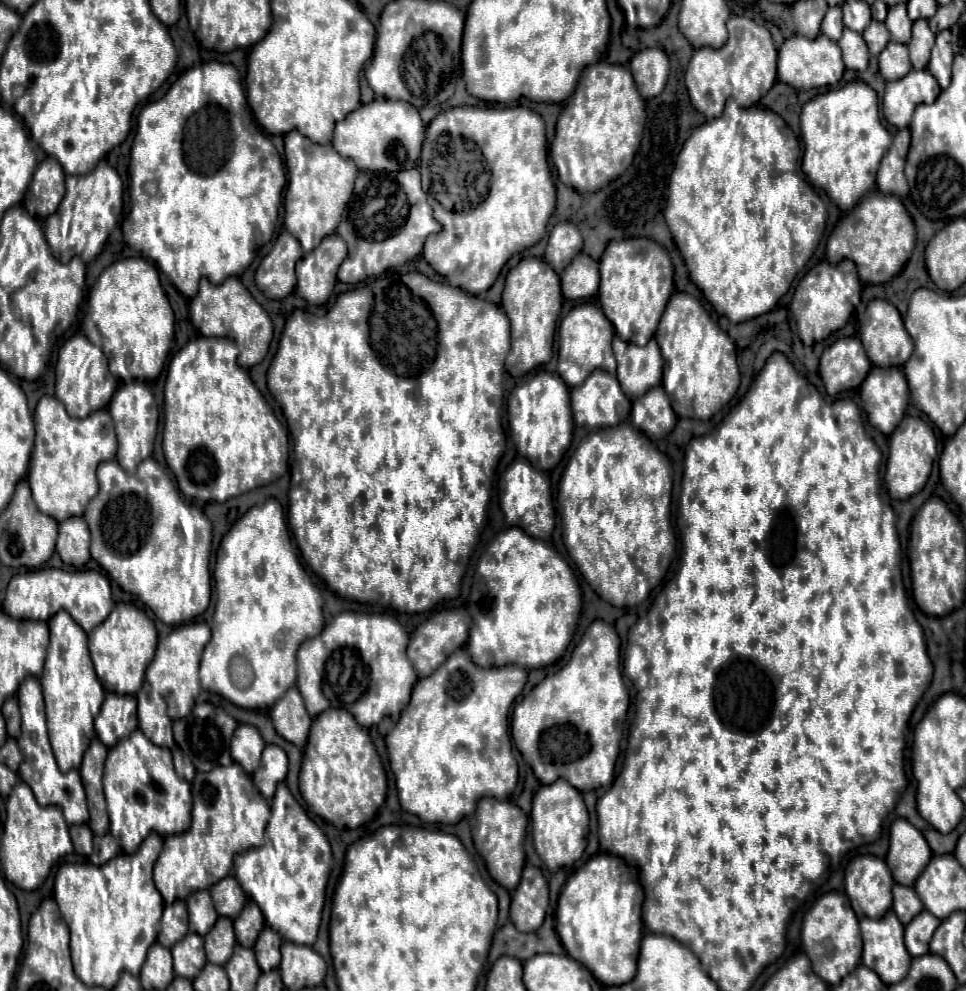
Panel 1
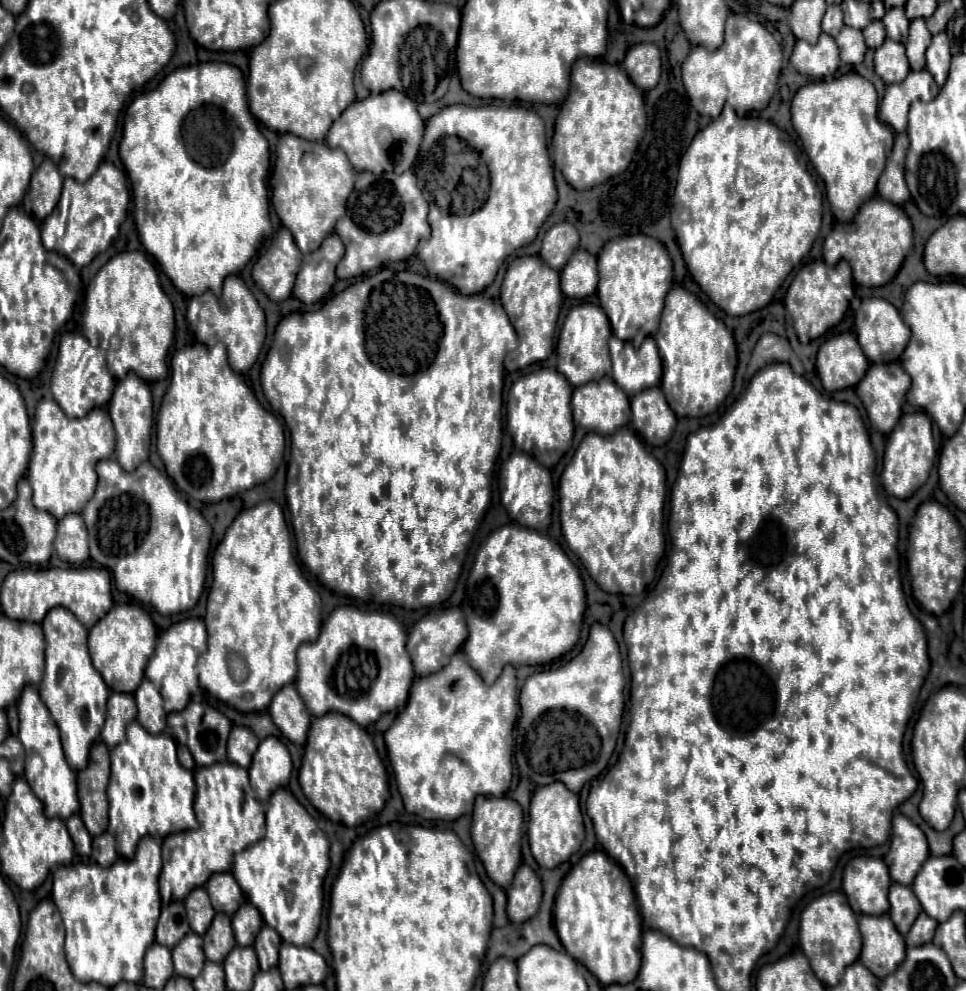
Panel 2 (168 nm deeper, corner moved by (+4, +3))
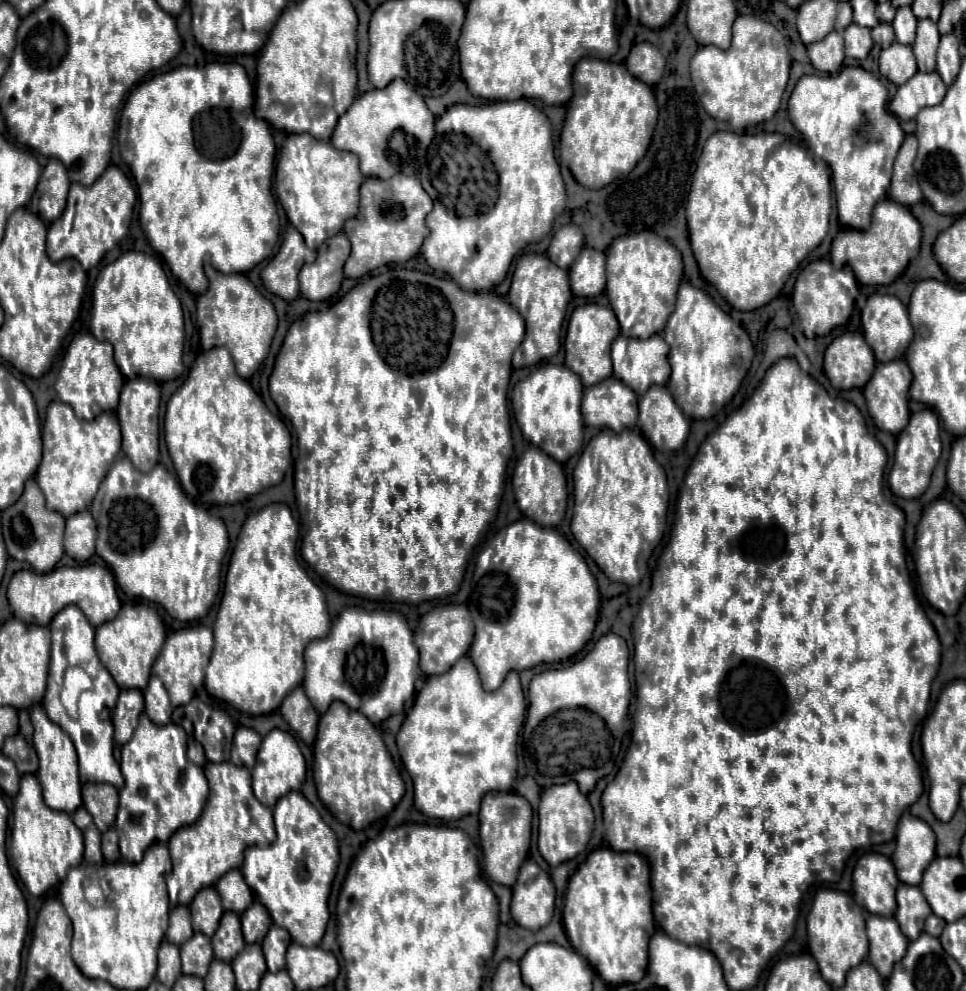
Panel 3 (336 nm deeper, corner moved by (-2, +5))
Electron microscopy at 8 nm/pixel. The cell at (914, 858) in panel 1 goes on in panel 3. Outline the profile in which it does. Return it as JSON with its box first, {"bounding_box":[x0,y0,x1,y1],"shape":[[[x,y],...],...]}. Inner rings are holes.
{"bounding_box":[891,813,935,885],"shape":[[[905,813],[897,827],[897,849],[891,861],[897,877],[907,885],[919,885],[927,865],[935,859],[935,833],[919,817]]]}

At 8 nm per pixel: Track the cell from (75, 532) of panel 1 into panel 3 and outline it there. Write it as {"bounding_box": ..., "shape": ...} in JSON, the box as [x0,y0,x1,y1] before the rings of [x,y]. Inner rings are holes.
{"bounding_box":[65,511,97,561],"shape":[[[89,511],[75,513],[65,527],[65,553],[75,561],[87,561],[95,553],[97,527]]]}

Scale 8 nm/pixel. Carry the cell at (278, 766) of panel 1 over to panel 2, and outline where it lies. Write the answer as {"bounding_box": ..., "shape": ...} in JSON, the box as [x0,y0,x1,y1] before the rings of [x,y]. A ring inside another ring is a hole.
{"bounding_box":[249,737,293,803],"shape":[[[277,737],[263,739],[253,755],[253,765],[249,767],[249,779],[255,797],[261,803],[267,803],[275,789],[287,785],[291,769],[293,763],[287,747]]]}

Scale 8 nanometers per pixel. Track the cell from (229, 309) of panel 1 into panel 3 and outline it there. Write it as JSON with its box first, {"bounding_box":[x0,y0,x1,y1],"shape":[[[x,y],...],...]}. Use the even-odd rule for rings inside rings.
{"bounding_box":[197,265,277,379],"shape":[[[211,265],[205,271],[209,277],[209,289],[197,299],[201,347],[203,351],[209,351],[213,347],[227,347],[235,361],[239,377],[249,379],[269,353],[277,329],[275,307],[255,289],[255,285],[245,275],[225,275]]]}

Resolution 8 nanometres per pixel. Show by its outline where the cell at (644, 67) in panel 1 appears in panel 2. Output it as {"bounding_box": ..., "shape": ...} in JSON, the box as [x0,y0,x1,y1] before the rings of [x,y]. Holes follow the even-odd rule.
{"bounding_box":[627,43,661,91],"shape":[[[639,43],[627,51],[627,75],[643,91],[657,85],[661,75],[661,55],[653,43]]]}

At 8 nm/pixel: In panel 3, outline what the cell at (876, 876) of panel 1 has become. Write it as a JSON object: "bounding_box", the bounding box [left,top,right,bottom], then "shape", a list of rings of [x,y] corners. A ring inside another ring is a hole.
{"bounding_box":[853,853,899,915],"shape":[[[869,853],[857,861],[853,869],[853,897],[869,913],[893,915],[897,887],[899,879],[887,857]]]}

